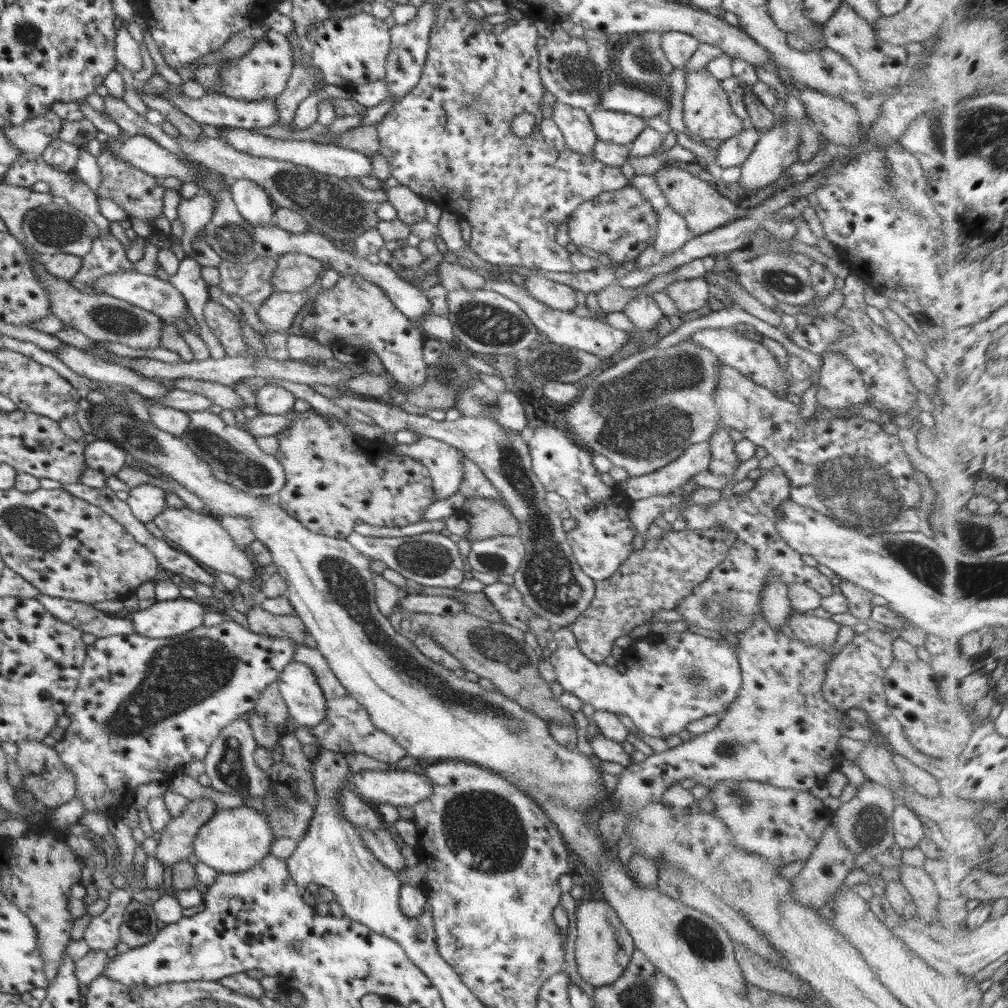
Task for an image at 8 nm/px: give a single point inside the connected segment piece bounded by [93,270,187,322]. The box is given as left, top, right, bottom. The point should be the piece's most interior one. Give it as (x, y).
(151, 293)

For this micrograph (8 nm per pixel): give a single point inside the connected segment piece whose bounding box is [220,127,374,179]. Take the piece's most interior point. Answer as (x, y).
(329, 159)

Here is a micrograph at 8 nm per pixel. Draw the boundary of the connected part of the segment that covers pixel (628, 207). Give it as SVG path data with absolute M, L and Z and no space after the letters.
M630 182L620 190L601 192L583 202L566 220L570 241L577 247L586 247L607 254L613 263L634 266L638 256L657 235L658 215L642 193Z

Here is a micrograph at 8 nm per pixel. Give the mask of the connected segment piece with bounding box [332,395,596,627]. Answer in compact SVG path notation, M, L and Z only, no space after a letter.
M346 395L332 399L346 412L350 408L370 416L385 430L383 441L392 444L392 436L398 430L410 430L422 437L436 438L456 448L465 458L474 462L481 473L488 478L500 497L512 509L512 515L519 525L519 537L525 546L526 556L515 572L513 586L522 594L525 606L537 616L546 618L551 624L570 626L594 599L596 592L592 578L589 578L577 563L573 550L568 544L559 514L546 506L546 490L534 475L528 444L520 434L500 426L487 416L461 417L455 421L434 420L428 415L406 413L398 406L382 402L381 399L353 398Z

